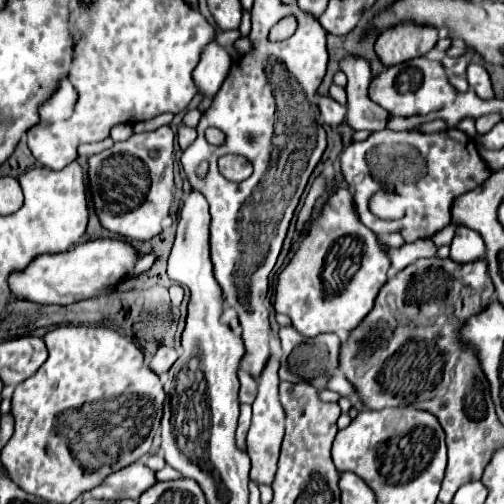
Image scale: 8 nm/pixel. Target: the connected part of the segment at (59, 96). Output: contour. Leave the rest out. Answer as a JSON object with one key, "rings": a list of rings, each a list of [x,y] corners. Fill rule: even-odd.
{"rings":[[[64,79],[56,87],[56,93],[52,93],[52,97],[44,101],[44,105],[40,105],[40,121],[52,123],[52,121],[62,121],[70,117],[74,103],[76,103],[76,91]]]}

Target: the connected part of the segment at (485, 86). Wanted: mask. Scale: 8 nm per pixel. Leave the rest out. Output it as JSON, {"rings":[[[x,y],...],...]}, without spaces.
{"rings":[[[470,63],[468,65],[468,71],[466,71],[466,79],[468,79],[468,85],[470,89],[474,89],[474,93],[488,101],[494,97],[494,91],[492,91],[492,85],[490,85],[490,77],[486,73],[486,69],[482,65],[476,65],[476,63]]]}

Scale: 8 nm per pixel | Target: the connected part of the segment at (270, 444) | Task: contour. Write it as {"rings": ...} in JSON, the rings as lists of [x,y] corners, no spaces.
{"rings":[[[272,355],[260,381],[258,381],[258,395],[256,401],[252,403],[254,415],[252,415],[252,427],[248,431],[246,437],[246,447],[248,447],[248,455],[252,459],[252,469],[250,469],[250,479],[256,485],[272,485],[272,479],[276,475],[278,469],[278,453],[280,453],[280,443],[284,437],[284,409],[278,401],[278,361]]]}

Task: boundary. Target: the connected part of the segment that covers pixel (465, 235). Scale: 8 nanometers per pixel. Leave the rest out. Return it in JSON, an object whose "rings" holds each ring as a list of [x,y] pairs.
{"rings":[[[460,227],[450,245],[450,259],[456,263],[472,263],[484,257],[482,237],[466,227]]]}

